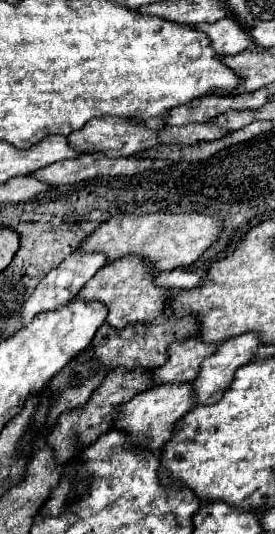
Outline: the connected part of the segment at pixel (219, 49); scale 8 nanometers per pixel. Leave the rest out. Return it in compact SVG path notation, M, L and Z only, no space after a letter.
M224 17L216 23L198 23L194 29L202 31L210 39L212 49L220 57L236 55L248 49L248 33L244 33L244 27L236 25L232 17Z

